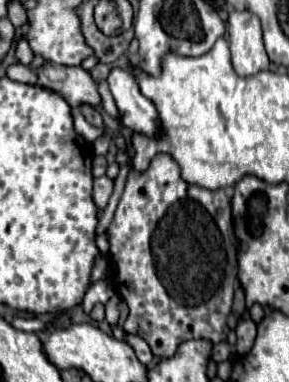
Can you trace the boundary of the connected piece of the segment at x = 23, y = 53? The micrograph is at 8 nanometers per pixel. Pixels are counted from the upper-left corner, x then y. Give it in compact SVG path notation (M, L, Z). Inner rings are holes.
M23 37L23 39L19 41L19 45L17 45L17 59L19 59L23 65L31 65L31 61L33 61L33 51L29 49L25 37Z

